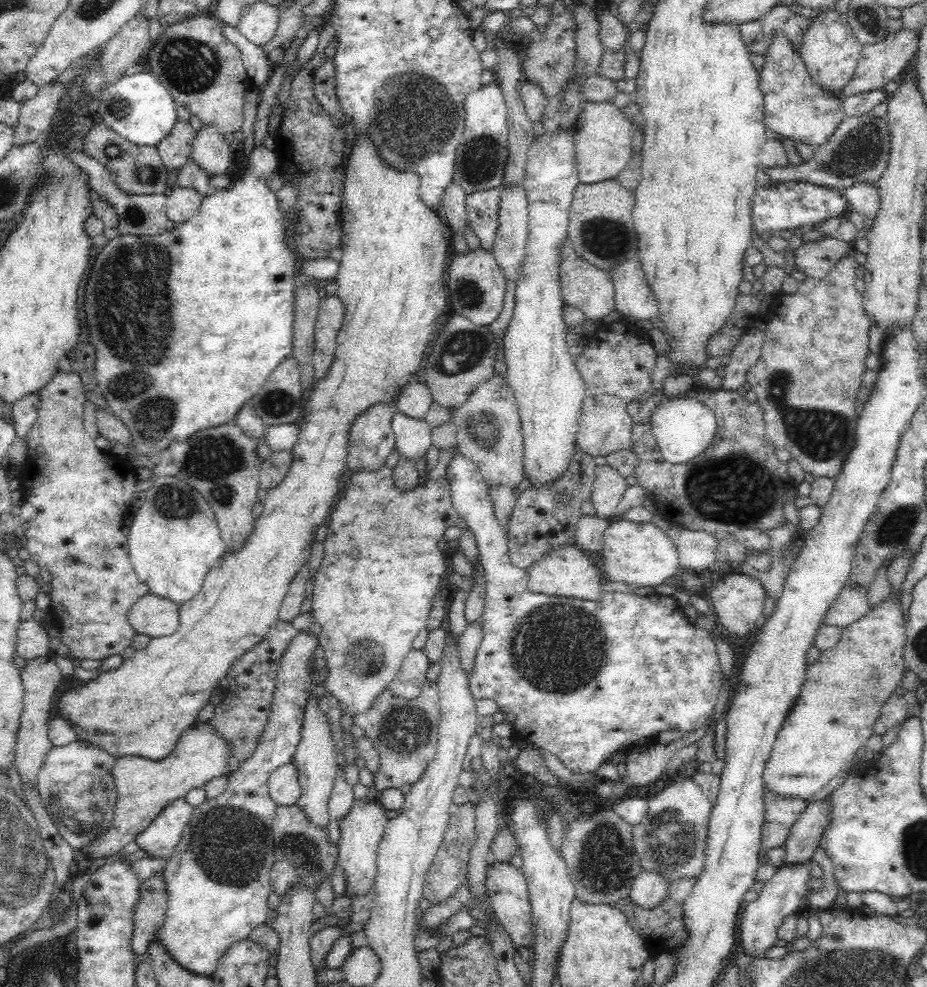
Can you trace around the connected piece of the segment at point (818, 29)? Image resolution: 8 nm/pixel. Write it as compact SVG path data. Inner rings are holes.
M835 6L820 11L813 18L808 29L804 31L799 50L799 55L803 58L812 80L835 96L840 92L840 88L852 78L863 49L846 15L846 13L838 13Z

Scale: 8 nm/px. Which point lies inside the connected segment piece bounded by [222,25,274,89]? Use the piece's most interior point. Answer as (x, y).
(258, 67)

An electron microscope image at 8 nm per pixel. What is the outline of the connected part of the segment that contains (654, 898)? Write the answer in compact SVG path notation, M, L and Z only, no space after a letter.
M643 870L636 879L632 881L629 893L634 905L638 905L646 910L653 907L664 899L671 886L670 879L662 873L656 871Z

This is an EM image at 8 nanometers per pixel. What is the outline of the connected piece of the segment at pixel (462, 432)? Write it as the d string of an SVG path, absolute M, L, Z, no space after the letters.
M493 376L474 389L474 393L457 407L454 421L458 427L457 450L476 463L485 482L490 486L504 486L516 491L525 477L524 436L518 400L506 378Z

